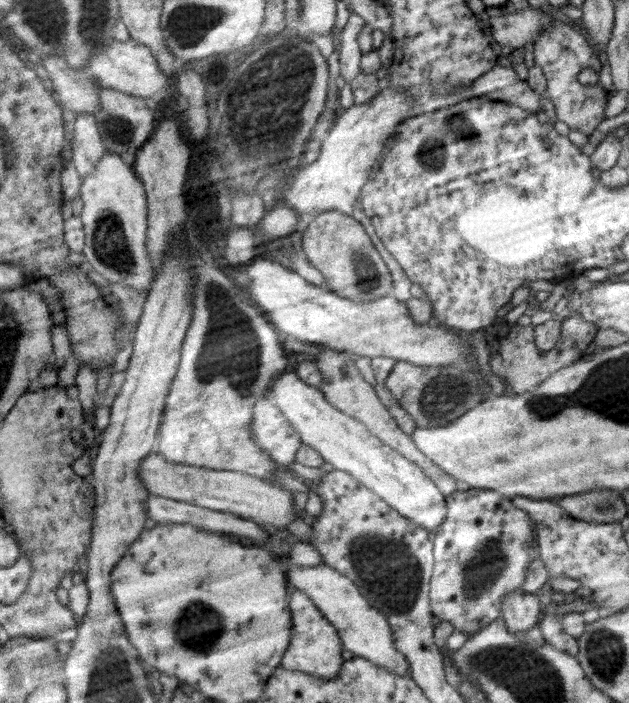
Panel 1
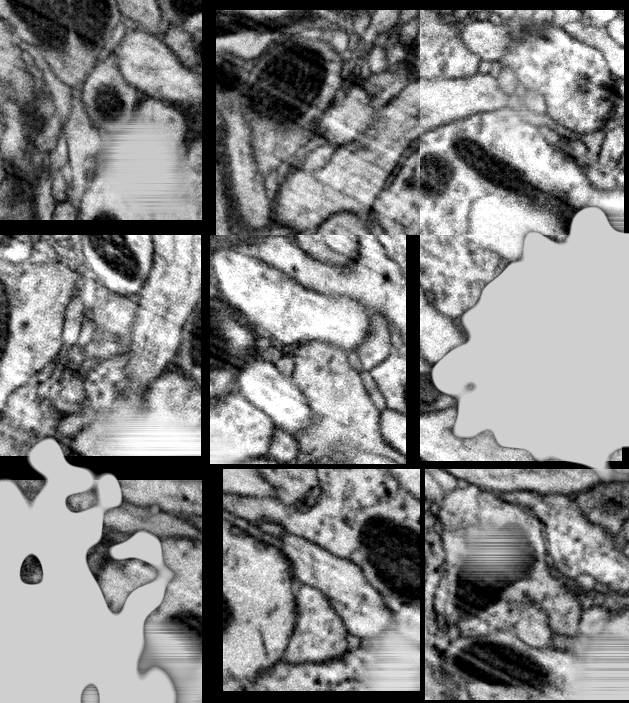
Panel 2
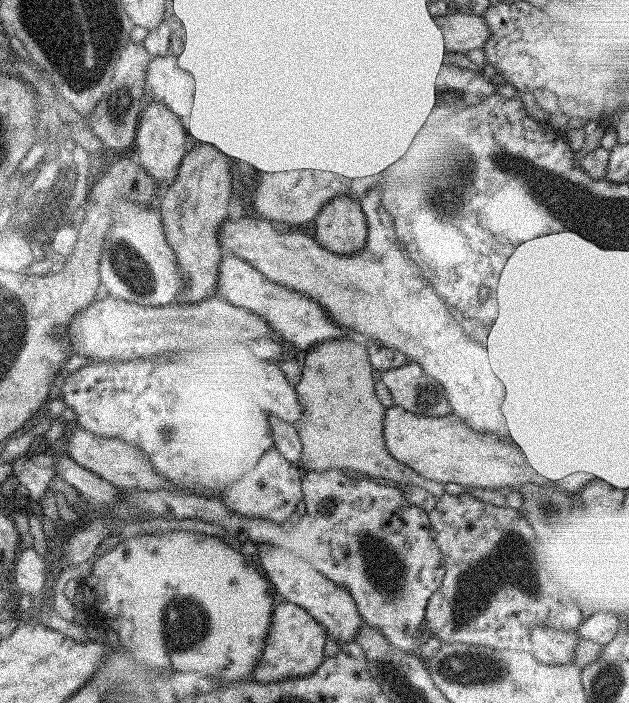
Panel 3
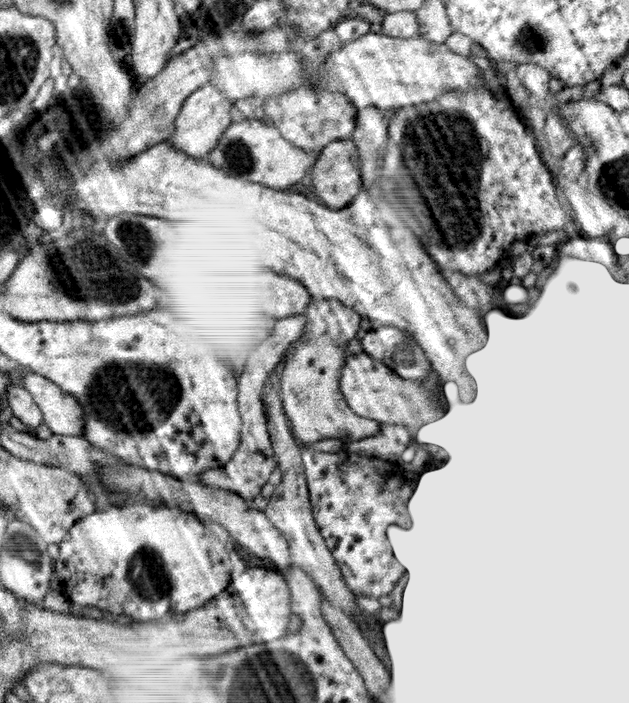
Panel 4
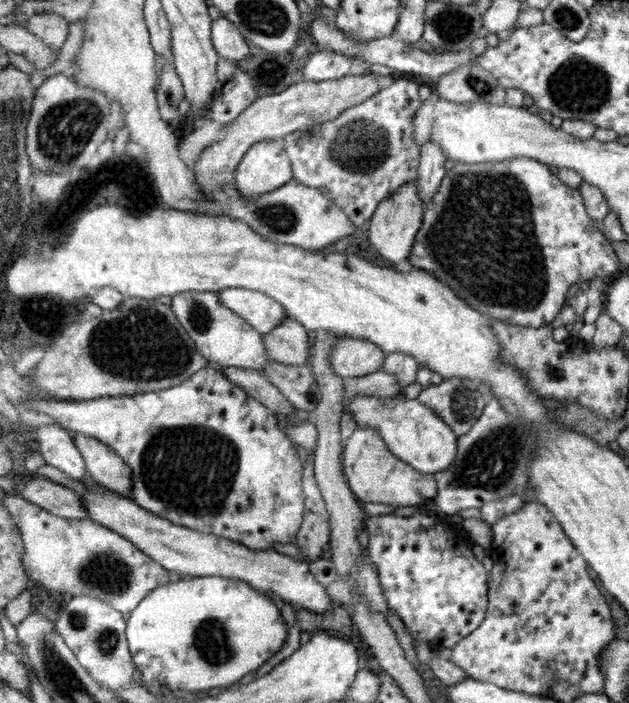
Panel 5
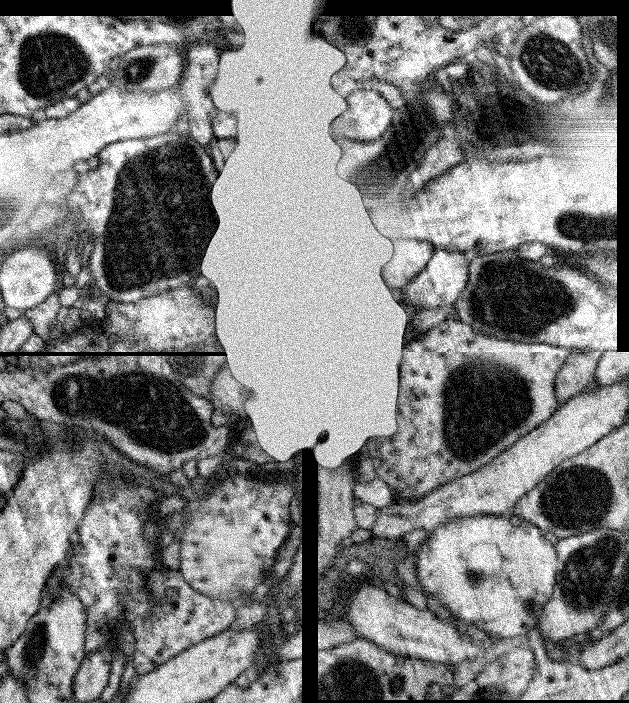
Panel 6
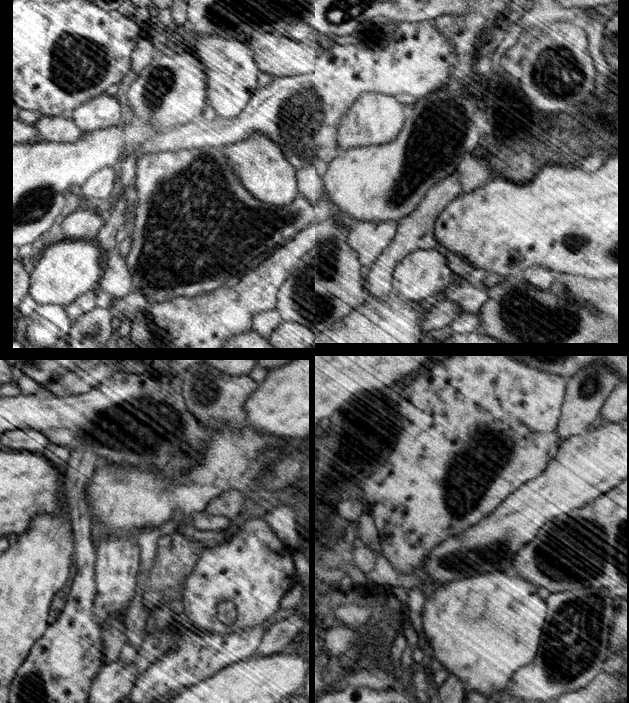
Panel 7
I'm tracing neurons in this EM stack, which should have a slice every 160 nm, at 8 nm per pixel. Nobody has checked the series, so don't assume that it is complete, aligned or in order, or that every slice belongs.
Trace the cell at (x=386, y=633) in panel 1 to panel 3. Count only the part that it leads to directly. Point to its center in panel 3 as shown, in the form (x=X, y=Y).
(x=294, y=578)

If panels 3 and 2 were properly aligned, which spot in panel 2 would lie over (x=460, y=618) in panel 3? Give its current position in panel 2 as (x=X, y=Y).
(x=466, y=614)

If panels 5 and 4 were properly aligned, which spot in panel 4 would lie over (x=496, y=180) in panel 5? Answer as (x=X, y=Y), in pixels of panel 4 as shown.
(x=447, y=126)

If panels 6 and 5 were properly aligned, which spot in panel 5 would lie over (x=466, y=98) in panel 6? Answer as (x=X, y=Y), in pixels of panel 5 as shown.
(x=167, y=149)

